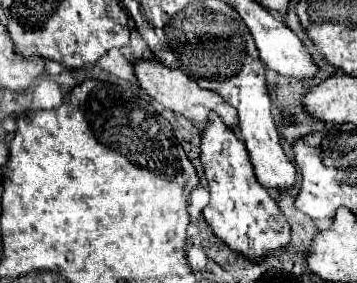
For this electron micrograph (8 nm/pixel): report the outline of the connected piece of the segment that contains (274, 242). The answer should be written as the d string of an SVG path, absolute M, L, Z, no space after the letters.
M211 114L207 128L201 134L201 164L205 168L205 178L209 180L211 192L211 200L203 208L203 216L213 228L215 236L221 238L229 250L249 262L261 262L271 252L281 250L291 242L291 226L271 194L265 192L255 180L245 144L215 114Z

